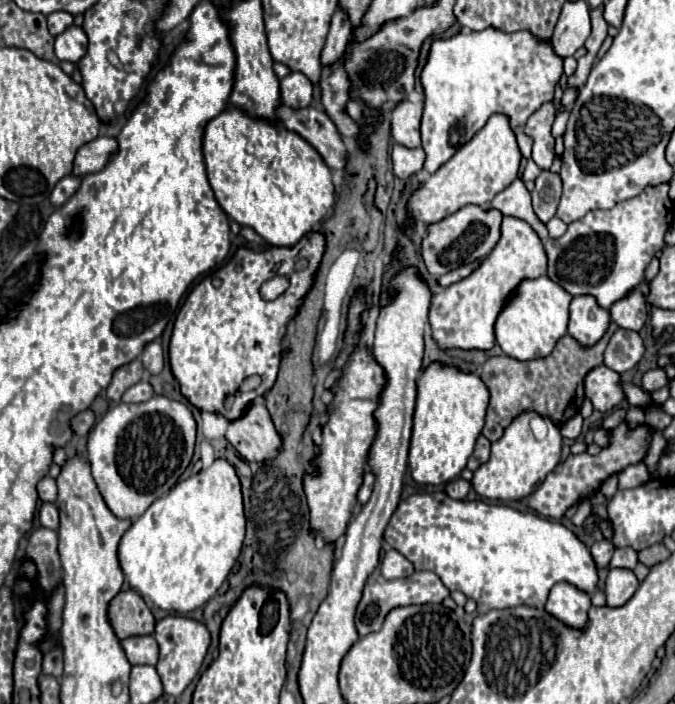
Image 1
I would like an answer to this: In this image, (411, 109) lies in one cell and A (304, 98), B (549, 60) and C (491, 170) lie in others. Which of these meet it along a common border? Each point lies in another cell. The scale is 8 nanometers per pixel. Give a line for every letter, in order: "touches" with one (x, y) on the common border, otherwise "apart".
A: apart
B: touches (420, 121)
C: apart

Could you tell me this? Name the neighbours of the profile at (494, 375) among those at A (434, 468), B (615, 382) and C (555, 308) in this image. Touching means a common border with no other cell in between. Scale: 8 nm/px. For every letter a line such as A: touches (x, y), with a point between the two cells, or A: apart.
A: touches (488, 401)
B: touches (585, 376)
C: touches (535, 358)

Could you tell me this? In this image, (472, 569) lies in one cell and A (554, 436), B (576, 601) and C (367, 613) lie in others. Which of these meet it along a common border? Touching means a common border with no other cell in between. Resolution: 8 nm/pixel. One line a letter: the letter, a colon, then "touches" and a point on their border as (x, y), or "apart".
A: touches (493, 501)
B: touches (567, 583)
C: touches (437, 575)

